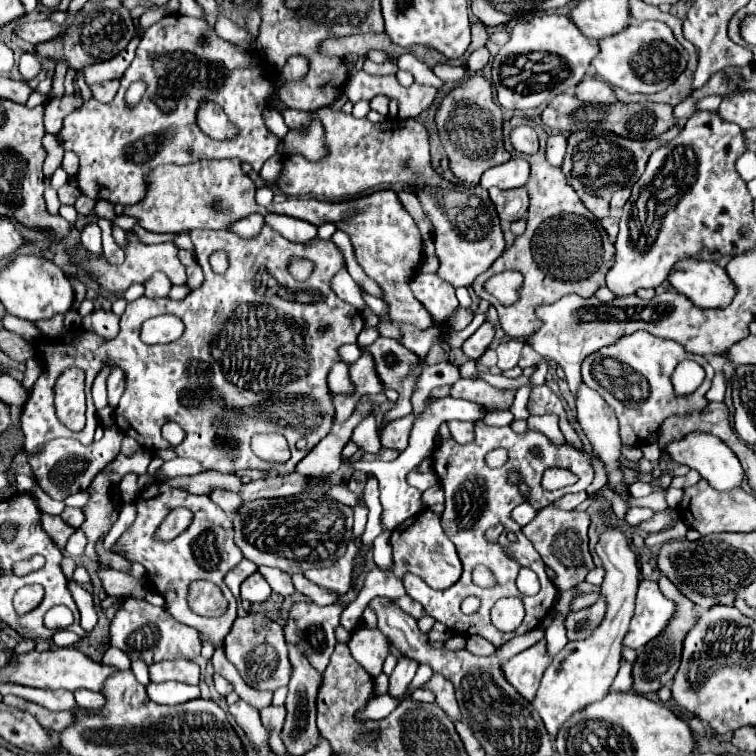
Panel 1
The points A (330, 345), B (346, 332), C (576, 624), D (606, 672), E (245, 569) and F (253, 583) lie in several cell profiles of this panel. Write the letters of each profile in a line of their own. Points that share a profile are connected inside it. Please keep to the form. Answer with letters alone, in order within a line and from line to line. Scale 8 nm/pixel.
A B
C
D
E
F

